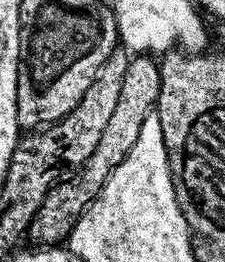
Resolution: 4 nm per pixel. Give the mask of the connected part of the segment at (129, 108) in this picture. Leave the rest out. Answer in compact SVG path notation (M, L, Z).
M148 54L133 55L128 61L126 74L122 78L122 91L118 94L118 103L114 105L106 130L102 130L102 138L98 138L98 146L94 146L94 154L90 154L90 158L86 158L84 165L75 169L70 178L61 180L59 184L53 184L42 206L36 211L32 225L28 227L26 233L27 239L32 239L33 245L56 246L67 241L84 209L100 193L112 171L122 166L126 154L134 150L134 142L138 142L142 134L146 114L154 111L159 93L159 63Z

